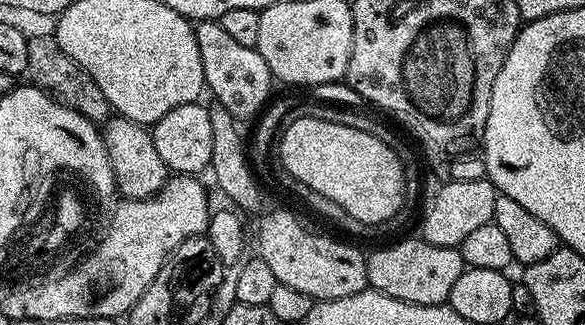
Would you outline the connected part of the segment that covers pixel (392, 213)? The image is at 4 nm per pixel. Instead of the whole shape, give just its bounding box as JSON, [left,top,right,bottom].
[278,117,405,224]

